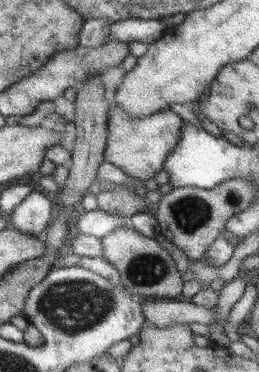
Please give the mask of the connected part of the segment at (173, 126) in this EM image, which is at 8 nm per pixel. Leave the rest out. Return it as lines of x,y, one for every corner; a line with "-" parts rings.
111,106
107,108
107,142
103,148
103,161
117,166
137,182
153,179
154,173
164,170
164,161
179,140
183,122
170,109
159,110
143,118
129,118
119,106

